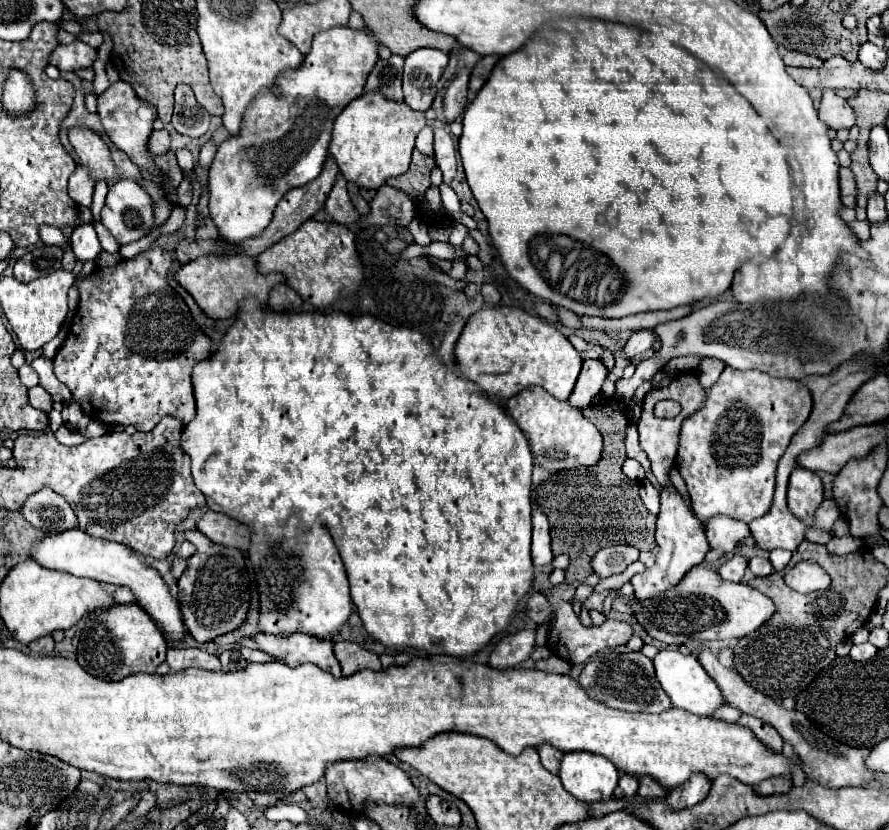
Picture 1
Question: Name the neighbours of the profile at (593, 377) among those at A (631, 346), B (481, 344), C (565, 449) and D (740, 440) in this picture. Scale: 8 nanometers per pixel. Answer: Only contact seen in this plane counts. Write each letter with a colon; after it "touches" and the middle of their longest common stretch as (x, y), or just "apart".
A: apart
B: touches (576, 381)
C: touches (573, 405)
D: apart

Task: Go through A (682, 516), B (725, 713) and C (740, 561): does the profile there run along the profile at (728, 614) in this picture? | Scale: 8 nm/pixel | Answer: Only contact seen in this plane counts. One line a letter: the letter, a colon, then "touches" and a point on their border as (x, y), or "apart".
A: touches (671, 587)
B: apart
C: touches (727, 580)

